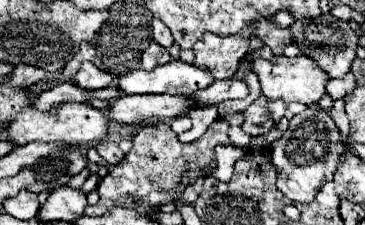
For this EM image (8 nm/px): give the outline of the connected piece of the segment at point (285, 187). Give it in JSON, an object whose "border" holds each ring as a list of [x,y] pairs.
{"border":[[[305,109],[289,121],[289,129],[271,145],[271,161],[279,171],[277,187],[291,201],[311,203],[317,191],[333,179],[333,171],[339,165],[339,157],[345,153],[343,137],[333,119],[317,109]]]}

